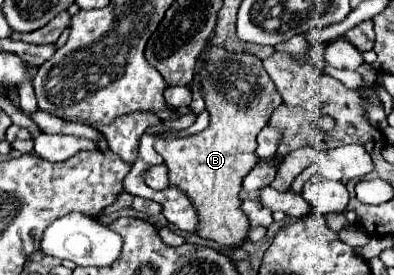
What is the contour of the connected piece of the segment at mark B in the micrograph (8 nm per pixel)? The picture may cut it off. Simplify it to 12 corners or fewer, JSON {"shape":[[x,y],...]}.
{"shape":[[213,47],[209,127],[159,139],[199,235],[243,245],[241,181],[283,99],[263,63]]}

